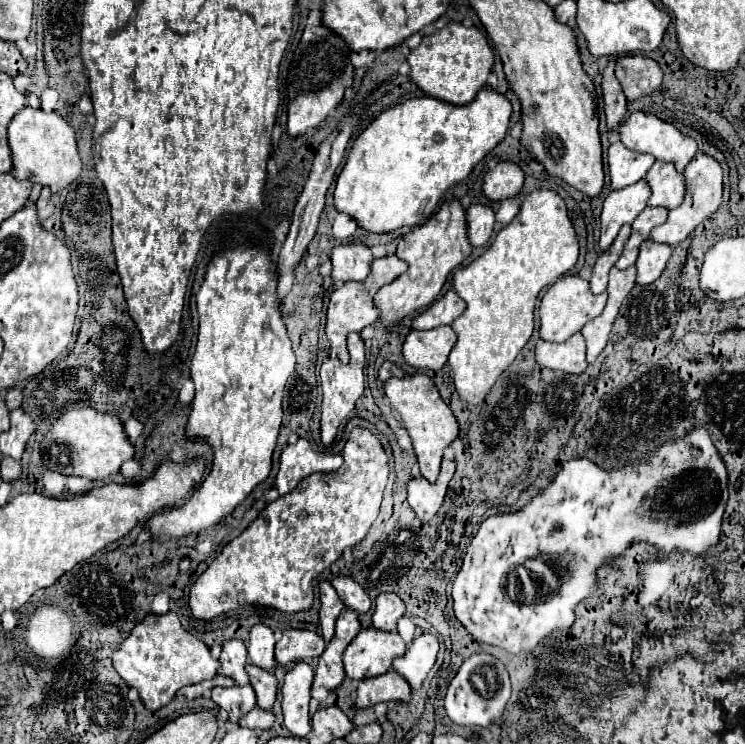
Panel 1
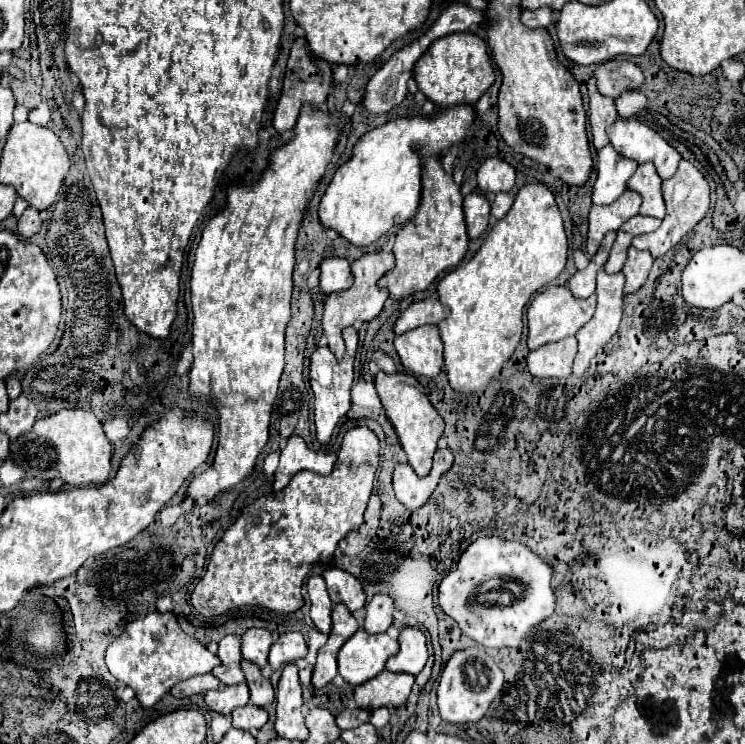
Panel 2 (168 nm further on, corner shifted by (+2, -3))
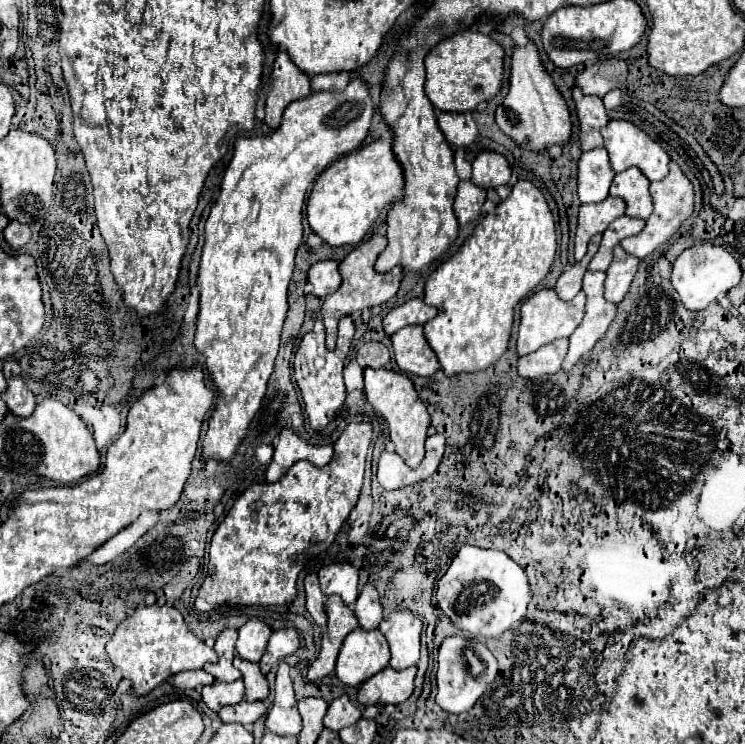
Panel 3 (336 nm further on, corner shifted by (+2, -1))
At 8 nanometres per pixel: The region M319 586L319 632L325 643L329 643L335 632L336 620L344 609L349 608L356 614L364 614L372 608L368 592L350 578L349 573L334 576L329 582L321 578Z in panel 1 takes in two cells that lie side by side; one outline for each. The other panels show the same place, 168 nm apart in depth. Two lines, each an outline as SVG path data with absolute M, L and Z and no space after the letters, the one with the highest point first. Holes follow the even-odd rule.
M349 573L334 576L330 583L337 596L343 601L343 605L356 614L364 614L372 608L372 600L369 599L368 592L356 580L350 578Z
M321 578L319 586L319 632L321 632L322 638L325 639L325 643L329 643L331 638L333 638L335 632L336 620L338 620L339 614L346 609L346 606L343 605L343 601L340 600L339 596L335 592L331 583Z

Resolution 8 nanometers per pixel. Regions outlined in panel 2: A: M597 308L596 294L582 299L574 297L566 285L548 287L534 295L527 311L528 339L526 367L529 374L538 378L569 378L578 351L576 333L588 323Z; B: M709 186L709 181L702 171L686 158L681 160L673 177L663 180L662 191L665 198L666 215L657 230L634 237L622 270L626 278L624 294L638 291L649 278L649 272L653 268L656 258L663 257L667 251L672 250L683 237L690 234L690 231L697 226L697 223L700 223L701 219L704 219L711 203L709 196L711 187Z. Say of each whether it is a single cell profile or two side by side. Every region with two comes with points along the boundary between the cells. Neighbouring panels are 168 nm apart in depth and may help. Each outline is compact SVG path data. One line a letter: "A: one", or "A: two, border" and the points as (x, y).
A: two, border (575, 336), (567, 336), (527, 351)
B: two, border (631, 246), (638, 250), (647, 249), (656, 257)

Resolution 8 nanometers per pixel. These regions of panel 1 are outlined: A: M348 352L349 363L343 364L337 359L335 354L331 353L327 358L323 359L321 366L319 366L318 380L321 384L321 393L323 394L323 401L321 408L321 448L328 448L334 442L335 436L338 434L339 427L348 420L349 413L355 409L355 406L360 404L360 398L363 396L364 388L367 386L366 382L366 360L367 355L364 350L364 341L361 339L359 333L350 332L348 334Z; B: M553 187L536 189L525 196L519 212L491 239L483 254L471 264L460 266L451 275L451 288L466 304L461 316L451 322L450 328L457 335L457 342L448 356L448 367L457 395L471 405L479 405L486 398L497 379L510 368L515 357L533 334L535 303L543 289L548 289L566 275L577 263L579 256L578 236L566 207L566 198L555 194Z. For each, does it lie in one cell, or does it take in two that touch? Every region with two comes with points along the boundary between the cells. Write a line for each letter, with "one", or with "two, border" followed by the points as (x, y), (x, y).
A: one
B: one

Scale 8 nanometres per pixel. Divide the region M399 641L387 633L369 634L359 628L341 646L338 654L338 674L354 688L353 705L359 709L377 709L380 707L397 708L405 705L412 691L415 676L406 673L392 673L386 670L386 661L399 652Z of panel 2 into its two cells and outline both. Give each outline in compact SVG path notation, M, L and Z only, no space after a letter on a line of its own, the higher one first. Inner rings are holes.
M359 628L341 646L338 674L346 683L357 687L386 670L386 661L399 652L399 641L387 633L369 634Z
M384 670L354 688L353 705L368 710L391 706L399 708L407 702L414 681L413 675Z

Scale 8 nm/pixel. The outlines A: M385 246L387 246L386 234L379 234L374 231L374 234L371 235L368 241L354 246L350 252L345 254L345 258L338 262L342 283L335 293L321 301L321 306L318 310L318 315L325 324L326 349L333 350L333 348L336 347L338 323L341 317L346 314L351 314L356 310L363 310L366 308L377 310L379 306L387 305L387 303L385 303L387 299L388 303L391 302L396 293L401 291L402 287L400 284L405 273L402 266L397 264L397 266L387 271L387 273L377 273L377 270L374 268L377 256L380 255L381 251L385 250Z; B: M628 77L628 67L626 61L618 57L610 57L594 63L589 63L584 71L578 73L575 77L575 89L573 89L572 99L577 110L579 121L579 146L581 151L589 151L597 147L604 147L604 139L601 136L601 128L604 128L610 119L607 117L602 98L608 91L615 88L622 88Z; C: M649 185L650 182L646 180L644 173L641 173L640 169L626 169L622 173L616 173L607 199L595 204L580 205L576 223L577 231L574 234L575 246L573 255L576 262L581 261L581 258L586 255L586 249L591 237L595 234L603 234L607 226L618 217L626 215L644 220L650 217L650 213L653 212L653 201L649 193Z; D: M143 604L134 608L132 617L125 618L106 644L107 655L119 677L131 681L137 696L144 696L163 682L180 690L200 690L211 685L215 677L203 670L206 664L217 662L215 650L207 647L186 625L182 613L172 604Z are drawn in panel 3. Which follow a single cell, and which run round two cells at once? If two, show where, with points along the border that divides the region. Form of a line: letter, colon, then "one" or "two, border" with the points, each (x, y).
A: one
B: two, border (575, 86), (585, 94), (601, 98)
C: two, border (609, 196), (616, 196), (624, 203), (625, 214)
D: two, border (202, 669), (180, 670), (171, 674), (166, 681)

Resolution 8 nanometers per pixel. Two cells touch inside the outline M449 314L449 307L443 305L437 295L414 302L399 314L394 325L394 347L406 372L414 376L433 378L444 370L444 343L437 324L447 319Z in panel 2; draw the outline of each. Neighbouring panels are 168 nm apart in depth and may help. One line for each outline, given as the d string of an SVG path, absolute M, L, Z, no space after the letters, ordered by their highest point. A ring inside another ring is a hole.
M432 295L429 299L414 302L402 310L395 321L394 330L396 335L399 335L424 325L437 325L447 319L449 314L449 307L443 305L437 295Z
M424 325L396 335L394 347L404 370L433 378L444 370L444 343L437 325Z

